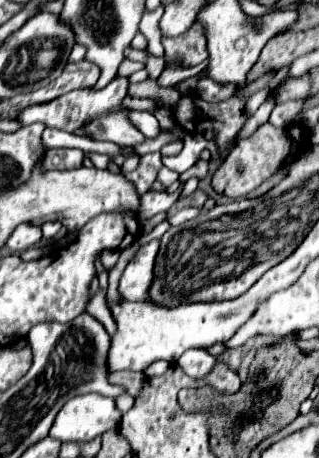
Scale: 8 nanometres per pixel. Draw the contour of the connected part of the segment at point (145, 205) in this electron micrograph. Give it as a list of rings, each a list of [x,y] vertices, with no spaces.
[[[184,183],[181,184],[172,194],[147,191],[141,197],[140,207],[137,211],[138,218],[140,220],[149,219],[160,212],[167,211],[179,198],[184,185]]]

